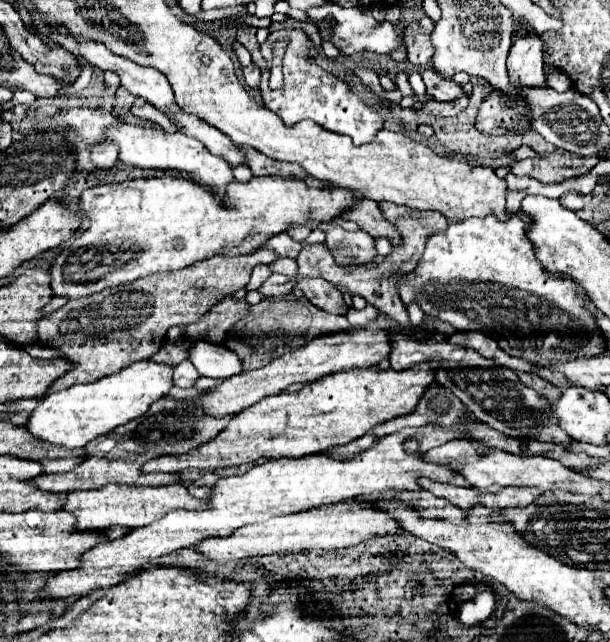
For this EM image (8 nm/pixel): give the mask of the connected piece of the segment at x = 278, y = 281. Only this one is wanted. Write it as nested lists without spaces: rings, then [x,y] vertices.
[[[273,273],[261,287],[259,287],[259,293],[263,293],[265,297],[283,297],[283,295],[289,295],[293,289],[295,289],[297,281],[295,279],[289,279],[285,275],[279,275],[279,273]]]

